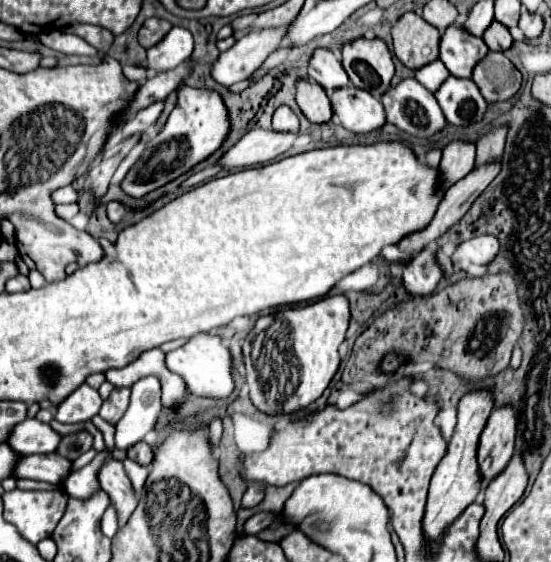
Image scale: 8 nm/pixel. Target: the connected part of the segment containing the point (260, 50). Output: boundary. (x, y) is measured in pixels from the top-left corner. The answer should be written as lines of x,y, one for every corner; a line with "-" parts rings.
286,27
246,33
228,51
220,53
220,57
214,61
210,73
212,79
224,87
248,79
264,63
264,59
280,45
284,33

